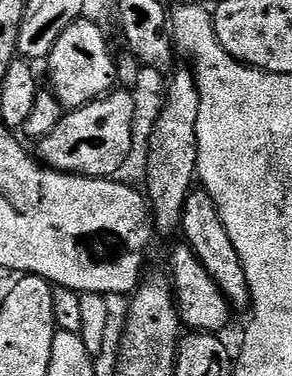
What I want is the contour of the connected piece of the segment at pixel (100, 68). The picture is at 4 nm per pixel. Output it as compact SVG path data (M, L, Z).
M83 16L75 20L68 28L64 28L64 36L56 40L52 48L48 65L50 65L49 89L58 98L67 111L79 110L81 106L87 106L89 102L95 102L98 98L104 98L111 90L115 89L114 82L114 58L110 55L110 46L106 43L106 34L94 22L89 22L89 17Z

